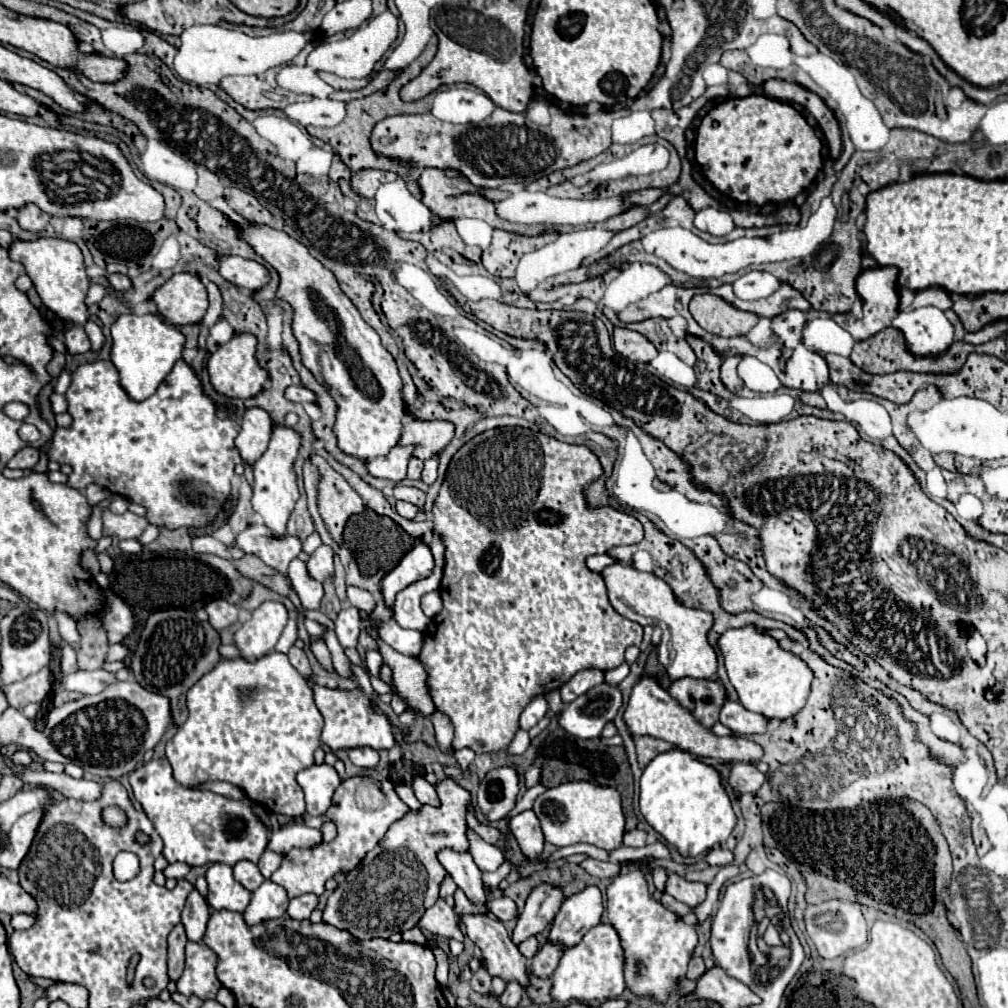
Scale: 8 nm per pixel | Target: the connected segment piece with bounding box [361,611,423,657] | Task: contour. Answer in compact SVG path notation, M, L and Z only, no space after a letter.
M361 611L361 629L365 631L367 627L375 627L377 635L389 647L393 647L397 653L403 653L403 655L409 655L409 657L417 657L421 647L423 647L423 633L407 631L407 629L399 627L393 617L387 619L387 621L377 621L377 619L369 619L367 613Z

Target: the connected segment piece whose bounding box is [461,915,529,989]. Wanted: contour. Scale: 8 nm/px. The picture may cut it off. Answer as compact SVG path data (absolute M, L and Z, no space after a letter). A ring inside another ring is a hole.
M461 915L461 921L465 923L469 939L475 941L475 945L483 951L483 963L485 963L489 975L501 977L505 983L515 981L527 989L529 987L529 975L527 975L527 963L529 961L527 961L527 957L521 955L517 945L513 945L503 923L499 919L491 919L489 915Z

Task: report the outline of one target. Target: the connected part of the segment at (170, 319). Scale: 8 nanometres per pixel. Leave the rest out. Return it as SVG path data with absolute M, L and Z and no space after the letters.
M191 273L173 275L151 299L157 305L157 315L175 327L201 323L209 305L205 285Z

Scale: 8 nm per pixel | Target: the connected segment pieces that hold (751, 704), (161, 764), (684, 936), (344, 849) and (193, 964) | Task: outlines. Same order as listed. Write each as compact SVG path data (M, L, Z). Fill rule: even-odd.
M753 625L743 629L729 629L719 637L717 645L723 655L729 681L745 709L761 713L769 721L781 723L793 719L795 713L805 707L813 679L811 669L797 655L783 651L779 643L767 637L761 629Z
M165 757L151 759L129 775L135 799L163 839L163 855L169 863L183 861L189 867L225 863L235 865L243 859L257 863L269 843L269 827L253 813L251 799L231 799L211 791L191 791L175 783L171 763Z
M628 873L628 875L616 876L607 887L607 907L605 907L605 911L607 911L611 927L615 927L615 931L619 933L619 939L621 939L623 957L625 957L623 975L625 975L627 989L637 997L651 997L657 1003L665 1003L671 997L671 993L677 989L681 977L685 977L685 973L687 973L687 963L689 963L689 959L691 959L691 955L697 947L695 927L685 925L679 915L671 913L659 901L651 899L643 873Z
M351 777L351 779L343 781L337 787L335 795L333 795L333 805L327 811L327 815L337 825L337 831L339 831L337 839L333 839L331 843L319 843L319 845L315 845L311 849L295 849L295 853L283 855L283 863L271 875L271 881L279 883L287 891L289 899L305 895L305 893L321 895L325 891L325 881L329 877L333 877L339 871L347 873L347 871L355 869L361 863L361 859L365 857L365 853L371 851L383 839L383 835L387 833L389 825L395 823L397 819L401 819L409 811L409 807L397 797L397 793L395 793L395 789L393 789L393 785L389 781L377 783L381 793L385 795L385 805L381 809L377 809L377 811L361 809L355 803L355 791L357 791L359 785L361 785L361 777Z
M187 943L185 971L177 981L177 991L183 995L197 995L201 999L215 999L221 983L215 975L217 955L203 943Z

